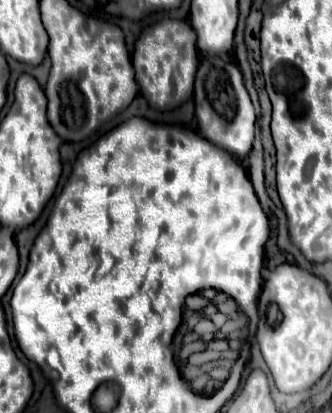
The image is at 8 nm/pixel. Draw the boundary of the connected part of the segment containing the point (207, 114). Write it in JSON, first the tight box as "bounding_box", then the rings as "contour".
{"bounding_box":[193,56,255,160],"contour":[[[205,56],[199,62],[199,70],[195,74],[193,102],[195,102],[195,116],[199,122],[201,136],[213,142],[215,146],[227,150],[235,158],[243,160],[253,144],[255,112],[249,92],[243,86],[243,76],[237,64],[221,56]]]}

